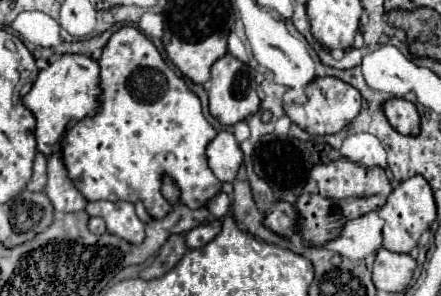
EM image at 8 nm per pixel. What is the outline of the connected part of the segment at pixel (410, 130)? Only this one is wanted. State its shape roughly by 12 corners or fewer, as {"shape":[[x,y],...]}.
{"shape":[[386,102],[384,112],[400,134],[416,136],[420,116],[412,102]]}

